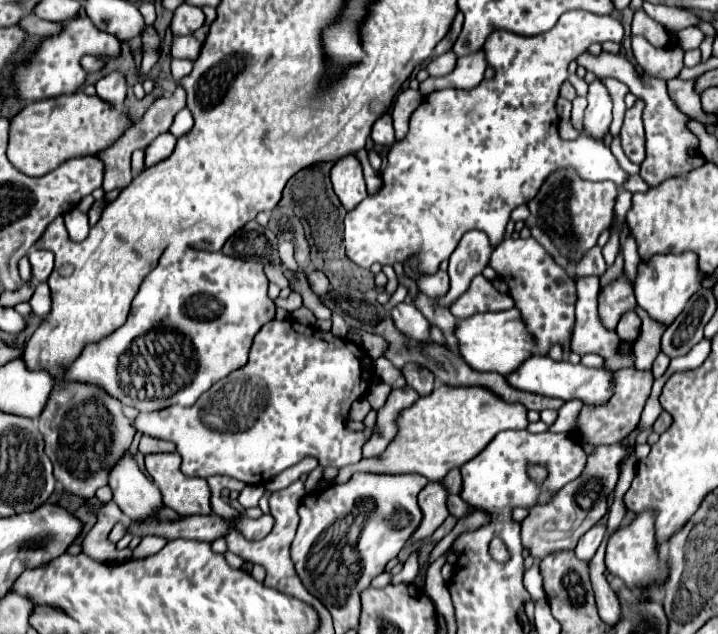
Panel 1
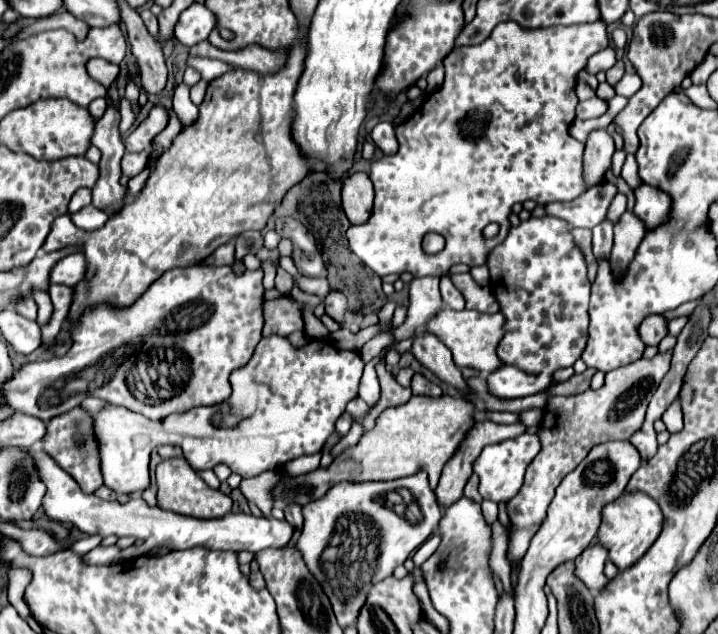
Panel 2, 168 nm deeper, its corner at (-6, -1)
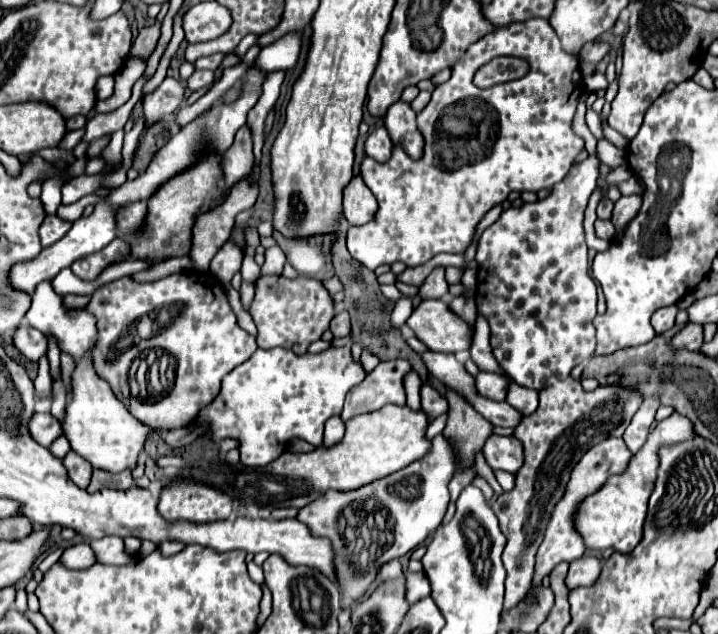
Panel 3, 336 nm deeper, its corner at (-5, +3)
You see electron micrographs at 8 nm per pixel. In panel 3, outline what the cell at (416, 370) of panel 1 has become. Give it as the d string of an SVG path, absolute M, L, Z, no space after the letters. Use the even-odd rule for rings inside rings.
M427 385L421 387L421 405L423 405L423 413L427 415L429 423L447 411L445 397L439 395L433 387L427 387Z

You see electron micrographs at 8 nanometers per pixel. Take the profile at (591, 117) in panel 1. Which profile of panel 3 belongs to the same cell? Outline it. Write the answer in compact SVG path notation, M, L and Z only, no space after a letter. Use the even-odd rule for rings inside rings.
M595 155L587 157L585 161L573 165L567 173L567 177L555 185L551 189L551 195L543 201L535 201L535 203L525 203L521 207L511 207L507 211L501 213L501 217L489 227L485 229L485 233L481 235L479 239L479 245L477 245L477 263L479 263L479 269L477 269L477 295L475 295L475 303L477 303L477 311L489 321L489 329L491 329L491 349L493 349L493 355L497 359L497 363L503 367L503 371L517 383L517 385L523 385L527 389L535 389L535 391L541 391L547 387L547 381L549 379L567 379L571 369L575 365L581 365L581 363L587 363L593 353L595 353L595 347L597 347L597 339L595 339L595 327L593 327L593 317L597 315L597 287L593 283L590 274L590 264L588 261L588 246L585 243L585 231L583 231L583 213L587 209L587 203L589 203L589 197L591 193L595 191L597 187L597 177L599 177L599 159Z

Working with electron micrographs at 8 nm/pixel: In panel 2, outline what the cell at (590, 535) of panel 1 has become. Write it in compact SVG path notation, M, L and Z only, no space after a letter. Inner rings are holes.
M600 543L588 545L588 549L584 549L584 553L574 561L576 577L580 577L588 589L600 591L608 583L604 575L606 559L608 559L608 551Z

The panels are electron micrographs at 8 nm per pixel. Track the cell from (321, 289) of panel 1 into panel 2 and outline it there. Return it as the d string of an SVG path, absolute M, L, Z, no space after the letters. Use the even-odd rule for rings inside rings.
M330 291L324 299L326 303L326 313L336 319L338 323L344 323L344 315L348 313L348 303L346 303L346 297L340 293L340 291Z

